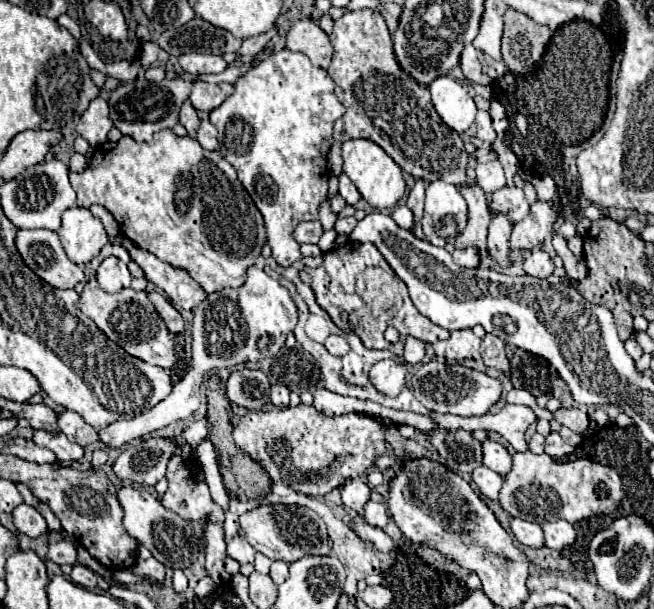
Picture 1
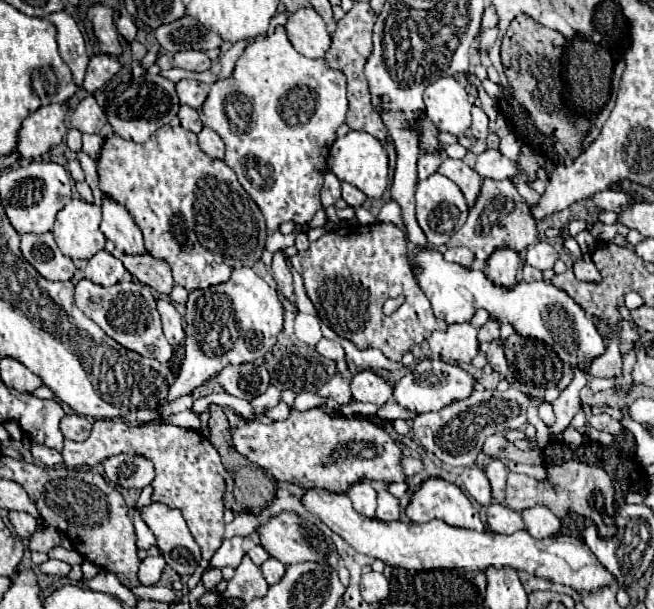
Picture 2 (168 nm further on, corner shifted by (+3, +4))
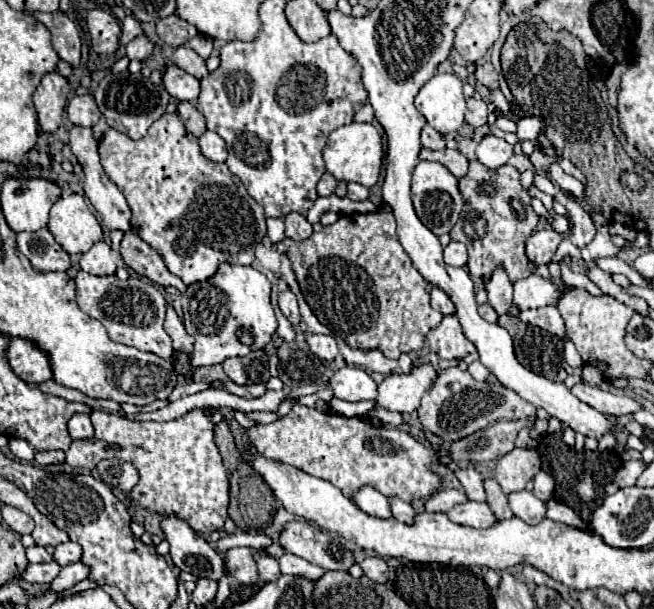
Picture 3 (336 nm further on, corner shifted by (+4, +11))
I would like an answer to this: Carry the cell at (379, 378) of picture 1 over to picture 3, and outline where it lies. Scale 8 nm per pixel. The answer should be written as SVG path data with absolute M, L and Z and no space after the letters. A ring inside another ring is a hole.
M342 368L330 378L330 388L334 388L334 396L348 402L374 400L376 398L376 382L360 368Z

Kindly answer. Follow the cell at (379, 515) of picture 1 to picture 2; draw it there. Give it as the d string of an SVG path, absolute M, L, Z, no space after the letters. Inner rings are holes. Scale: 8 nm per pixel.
M381 489L377 493L377 513L375 513L375 517L381 519L381 521L397 521L401 517L397 499L385 489Z

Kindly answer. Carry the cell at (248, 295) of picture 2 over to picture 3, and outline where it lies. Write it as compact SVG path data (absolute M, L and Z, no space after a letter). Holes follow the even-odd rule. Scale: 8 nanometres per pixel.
M220 264L212 278L188 286L188 290L182 294L182 312L186 332L192 334L196 340L194 352L190 356L194 368L220 364L230 356L246 356L252 350L262 350L276 332L276 316L270 304L270 282L262 272L254 270L252 266Z

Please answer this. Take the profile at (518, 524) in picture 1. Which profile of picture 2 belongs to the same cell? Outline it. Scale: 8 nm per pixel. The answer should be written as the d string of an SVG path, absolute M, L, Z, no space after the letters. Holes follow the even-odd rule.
M493 499L491 505L487 507L487 527L489 531L511 535L515 531L525 529L525 523L523 523L521 513L511 511L509 507L503 507Z

